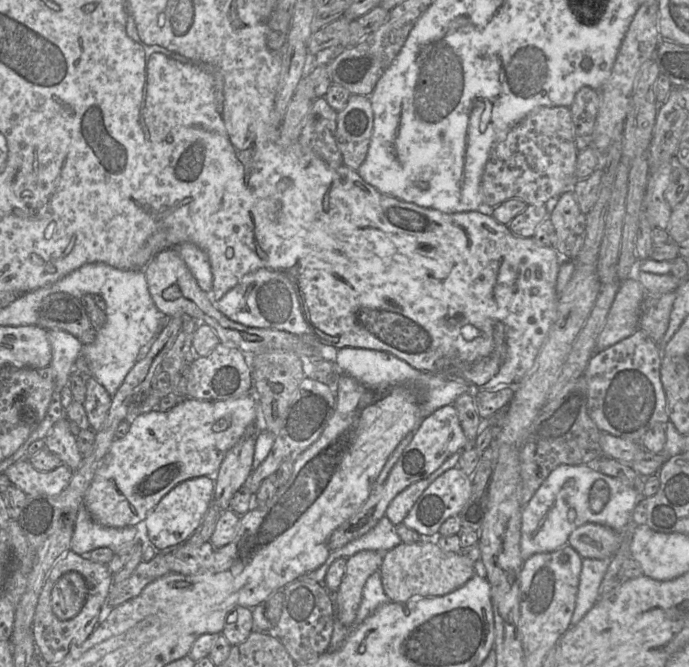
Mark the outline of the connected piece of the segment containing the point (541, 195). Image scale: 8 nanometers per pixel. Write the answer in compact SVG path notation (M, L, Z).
M540 107L525 117L493 149L483 172L479 192L485 207L517 198L527 205L542 205L571 189L575 182L578 150L570 109Z

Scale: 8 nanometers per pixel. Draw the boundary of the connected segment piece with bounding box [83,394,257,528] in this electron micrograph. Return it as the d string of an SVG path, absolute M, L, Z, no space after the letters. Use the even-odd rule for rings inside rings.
M249 394L228 400L186 398L167 411L154 409L131 417L126 435L114 439L100 461L84 496L83 505L92 519L102 526L136 526L145 520L162 497L180 482L199 476L209 476L215 481L227 451L239 441L247 427L256 421L256 402Z

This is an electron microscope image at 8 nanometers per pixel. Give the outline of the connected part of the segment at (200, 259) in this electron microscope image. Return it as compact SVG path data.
M182 242L177 248L201 290L212 294L213 275L206 252L190 242Z

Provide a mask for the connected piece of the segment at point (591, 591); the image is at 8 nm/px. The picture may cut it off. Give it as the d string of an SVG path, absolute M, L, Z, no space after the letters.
M611 558L582 559L576 605L570 626L577 624L598 601L599 587L610 562Z

